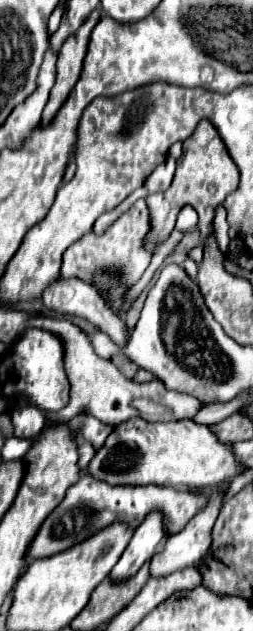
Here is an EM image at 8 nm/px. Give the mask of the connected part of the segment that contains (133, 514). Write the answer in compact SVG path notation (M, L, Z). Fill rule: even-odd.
M83 475L73 487L69 487L67 497L49 513L49 517L43 521L39 527L37 535L33 537L29 549L27 549L27 559L41 559L41 557L51 557L57 555L69 547L73 547L77 541L83 541L97 533L99 529L123 521L129 527L139 527L145 515L153 509L161 509L165 515L165 531L167 533L179 533L185 523L203 509L207 503L205 497L197 497L191 491L175 491L171 487L157 487L157 485L145 485L145 487L111 487L103 481L93 479L91 475Z

